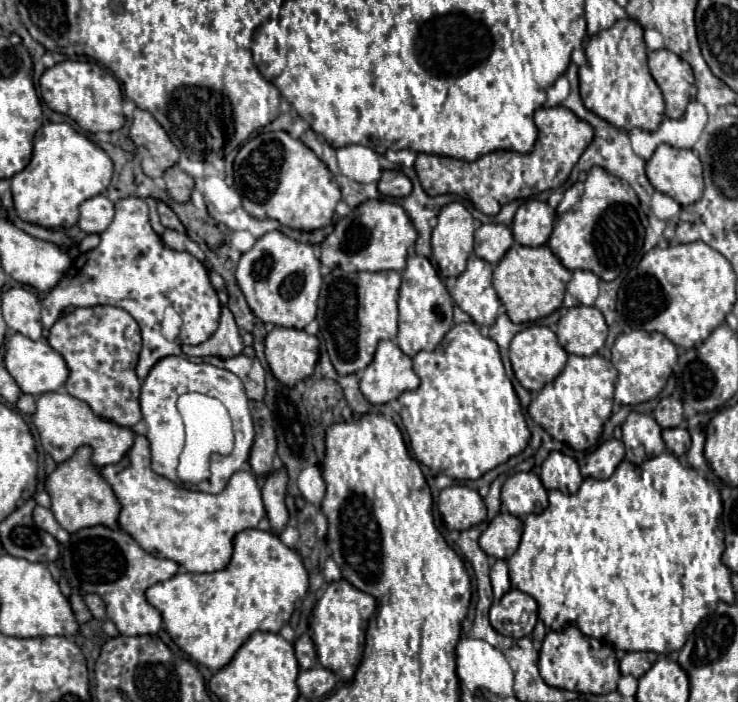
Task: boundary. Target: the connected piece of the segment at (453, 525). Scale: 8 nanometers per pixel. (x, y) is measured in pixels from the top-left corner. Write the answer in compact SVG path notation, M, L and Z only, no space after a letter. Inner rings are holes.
M451 485L439 493L439 513L445 519L445 525L453 531L465 531L487 517L485 503L475 489L467 485Z

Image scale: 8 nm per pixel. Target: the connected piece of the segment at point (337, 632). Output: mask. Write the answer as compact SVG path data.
M341 579L335 583L329 583L327 589L323 591L321 599L311 611L311 639L315 645L317 661L333 671L337 677L343 681L349 681L355 675L355 669L361 661L363 655L363 645L365 645L365 625L371 619L375 611L375 597L355 589L349 581Z

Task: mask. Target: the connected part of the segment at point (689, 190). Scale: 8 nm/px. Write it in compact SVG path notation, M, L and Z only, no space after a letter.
M659 145L651 161L647 161L647 179L679 205L691 205L703 195L701 161L689 149Z

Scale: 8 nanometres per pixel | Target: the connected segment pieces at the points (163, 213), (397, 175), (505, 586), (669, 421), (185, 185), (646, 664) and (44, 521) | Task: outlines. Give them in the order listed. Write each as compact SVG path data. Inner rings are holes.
M157 201L157 213L161 217L161 223L163 227L169 227L169 229L175 229L179 233L185 233L185 225L179 221L179 217L175 215L175 211L165 203L165 201Z
M383 171L379 179L379 193L389 197L407 197L411 193L411 181L401 171Z
M495 561L495 565L491 567L491 585L493 585L495 599L501 599L507 591L511 591L509 571L507 571L507 563L505 561Z
M675 397L661 399L653 411L653 417L661 425L661 429L677 427L683 421L683 403Z
M179 165L167 169L163 179L167 183L167 193L175 203L187 203L189 201L195 183L193 183L193 177L189 177L185 171L179 169Z
M639 651L639 653L625 653L623 659L619 661L621 675L633 675L641 677L653 663L657 661L657 655L651 651Z
M37 505L35 511L33 511L33 521L35 521L35 525L39 525L39 529L50 533L60 543L67 543L69 533L63 531L63 528L57 523L52 511L49 511L49 509Z

